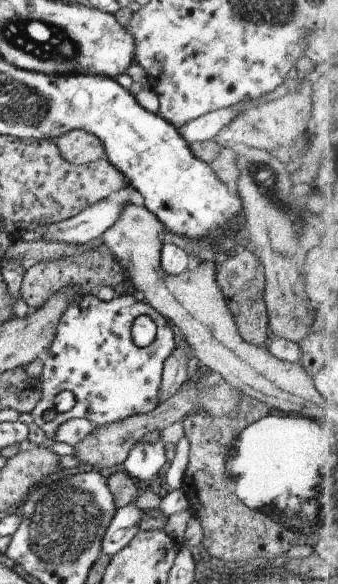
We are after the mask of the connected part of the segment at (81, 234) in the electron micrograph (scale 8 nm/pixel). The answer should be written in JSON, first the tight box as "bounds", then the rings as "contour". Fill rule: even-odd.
{"bounds":[41,183,138,244],"contour":[[[126,183],[124,187],[84,209],[75,217],[70,217],[61,223],[46,225],[41,239],[68,244],[86,244],[100,239],[116,222],[123,208],[132,203],[132,189],[138,192],[132,184]]]}

